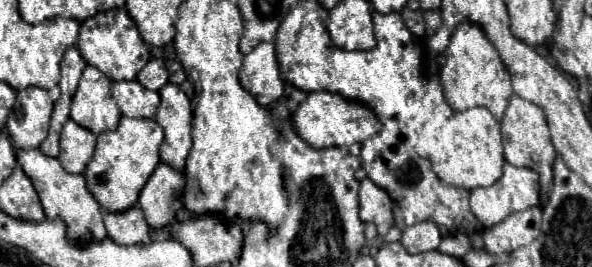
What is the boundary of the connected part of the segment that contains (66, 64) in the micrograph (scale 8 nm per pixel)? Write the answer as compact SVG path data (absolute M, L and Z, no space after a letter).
M71 46L65 50L63 62L61 62L61 80L59 80L63 100L71 100L85 66L87 66L87 62L81 58L77 46Z

